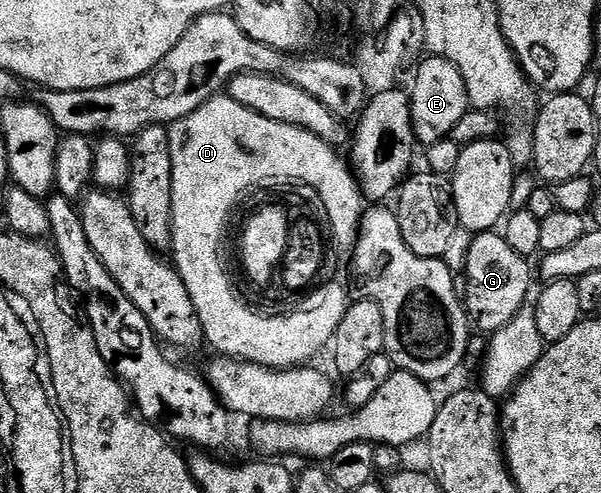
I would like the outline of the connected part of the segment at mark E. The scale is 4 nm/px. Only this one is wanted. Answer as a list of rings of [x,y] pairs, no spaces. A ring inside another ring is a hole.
[[[426,57],[414,75],[414,84],[408,87],[408,94],[414,137],[424,147],[436,144],[453,134],[460,117],[471,110],[466,82],[464,77],[460,77],[460,69],[456,69],[452,61]]]

